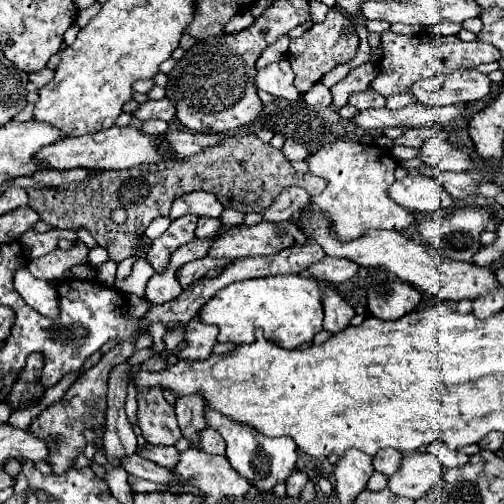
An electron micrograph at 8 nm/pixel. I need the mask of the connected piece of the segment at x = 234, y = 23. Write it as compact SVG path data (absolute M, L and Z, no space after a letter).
M246 9L244 13L234 15L234 17L232 17L232 21L228 21L228 23L226 23L226 33L236 33L236 31L240 31L240 29L250 27L252 23L254 23L254 17L252 17L252 13Z

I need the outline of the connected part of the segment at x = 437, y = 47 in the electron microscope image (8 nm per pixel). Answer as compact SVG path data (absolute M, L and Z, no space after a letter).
M386 31L382 35L382 59L380 59L380 73L372 81L372 89L376 89L380 95L390 97L396 93L408 93L410 85L418 79L436 77L442 69L456 69L456 67L474 67L480 63L498 61L502 55L496 47L480 41L460 41L458 37L430 37L430 35L396 35L392 31Z

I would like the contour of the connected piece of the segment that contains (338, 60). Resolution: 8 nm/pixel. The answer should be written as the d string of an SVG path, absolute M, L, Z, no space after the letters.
M332 9L326 17L324 23L320 25L314 25L312 29L308 29L302 37L294 39L290 43L290 49L288 49L288 61L296 73L296 87L306 93L314 83L320 81L320 77L324 73L328 73L330 69L334 69L336 65L342 65L342 63L348 63L354 55L356 55L356 49L358 49L358 35L356 35L356 29L350 25L350 21L346 19L346 15L338 9Z

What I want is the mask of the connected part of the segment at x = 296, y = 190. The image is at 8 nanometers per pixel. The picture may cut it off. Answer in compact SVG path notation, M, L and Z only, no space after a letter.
M288 187L262 213L262 221L282 223L282 221L294 219L306 207L306 199L308 199L308 193L302 187Z

